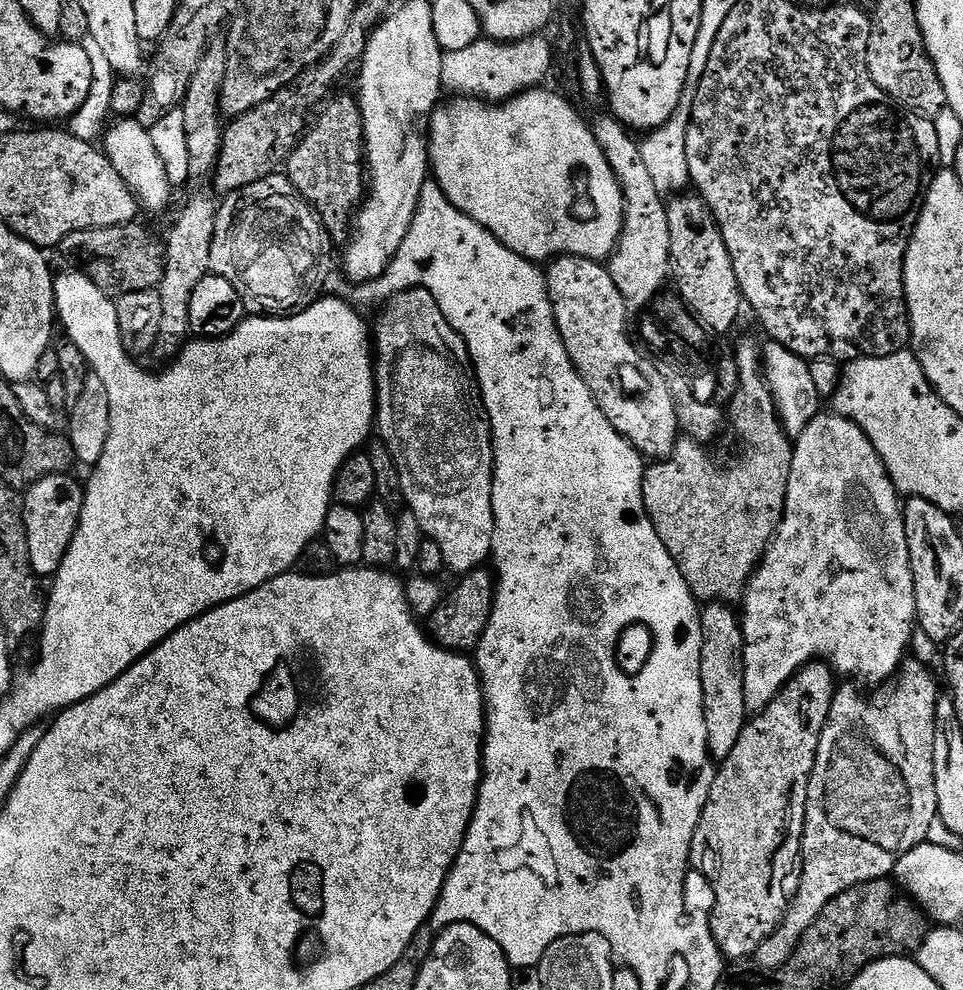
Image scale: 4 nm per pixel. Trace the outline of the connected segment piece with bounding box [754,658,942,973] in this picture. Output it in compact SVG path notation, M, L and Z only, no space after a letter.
M905 659L901 664L895 682L873 691L876 693L869 700L855 688L857 687L855 683L844 682L837 687L828 721L818 742L818 754L808 787L800 885L788 913L784 915L784 921L770 938L766 938L766 942L758 946L754 957L755 967L765 973L775 972L791 958L802 934L810 930L818 914L822 914L822 910L831 900L838 898L838 894L871 880L891 877L901 858L898 854L884 854L876 846L844 836L832 826L824 826L824 820L834 820L840 826L846 826L852 832L862 834L886 848L896 848L900 844L900 838L910 830L912 830L910 844L914 847L917 848L926 841L930 824L936 819L938 810L938 794L934 790L934 730L936 703L940 700L942 689L936 685L931 670L922 661L912 659Z

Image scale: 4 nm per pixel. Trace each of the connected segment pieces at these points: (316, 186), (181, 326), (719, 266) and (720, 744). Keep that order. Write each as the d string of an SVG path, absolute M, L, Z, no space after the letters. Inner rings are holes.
M333 95L323 105L322 111L315 117L315 120L317 119L316 125L314 125L314 120L311 127L303 133L302 139L296 145L296 149L292 151L292 155L286 161L288 181L312 205L329 233L344 232L347 228L349 231L350 221L353 219L354 213L357 211L358 205L366 192L364 123L360 113L360 101L355 95L335 96Z
M192 196L184 204L184 209L176 216L168 240L164 245L164 273L159 286L162 298L162 326L158 326L158 338L151 355L163 362L171 362L180 355L190 336L190 294L194 286L210 272L210 242L214 240L214 222L218 200L212 196Z
M680 194L669 199L666 207L670 226L670 272L674 284L676 280L675 291L708 333L724 336L735 326L742 309L730 250L726 250L726 242L703 198L695 194Z
M708 602L700 608L702 626L702 698L706 718L706 742L713 761L730 758L730 750L748 725L750 713L744 689L744 629L739 615L731 607Z

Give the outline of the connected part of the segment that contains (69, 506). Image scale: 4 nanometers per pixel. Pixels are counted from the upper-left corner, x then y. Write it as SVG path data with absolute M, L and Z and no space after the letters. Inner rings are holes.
M68 474L47 476L34 482L23 493L26 542L30 546L30 566L41 578L55 577L66 550L78 530L78 522L84 505L84 488ZM48 576L48 577L47 577Z

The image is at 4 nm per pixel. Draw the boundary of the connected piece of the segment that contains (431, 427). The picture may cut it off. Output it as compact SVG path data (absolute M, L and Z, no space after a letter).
M411 288L405 292L397 292L391 300L383 305L384 313L380 321L374 324L374 363L376 365L376 423L379 439L390 450L394 458L394 466L398 466L398 474L402 478L404 504L407 511L412 512L418 520L423 535L432 539L442 550L445 569L450 573L463 574L473 572L475 568L487 565L492 555L492 535L494 534L494 510L492 509L492 427L480 400L480 385L476 383L476 374L472 360L468 357L466 342L446 322L442 310L438 310L438 302L434 302L434 294L424 288Z

